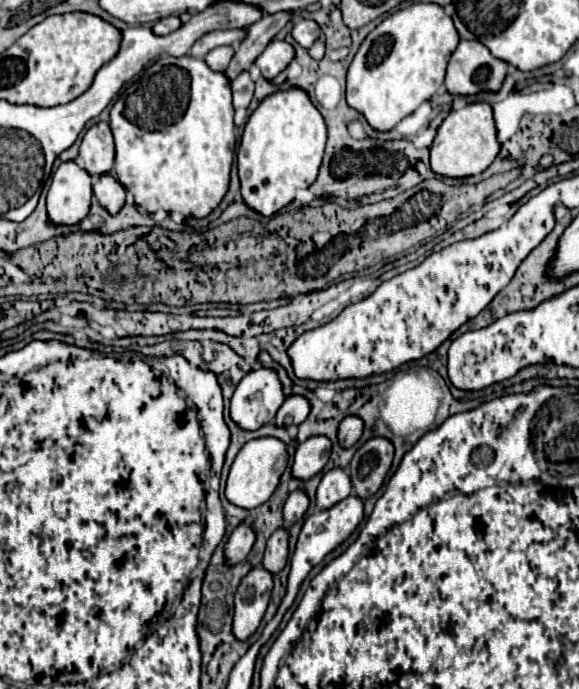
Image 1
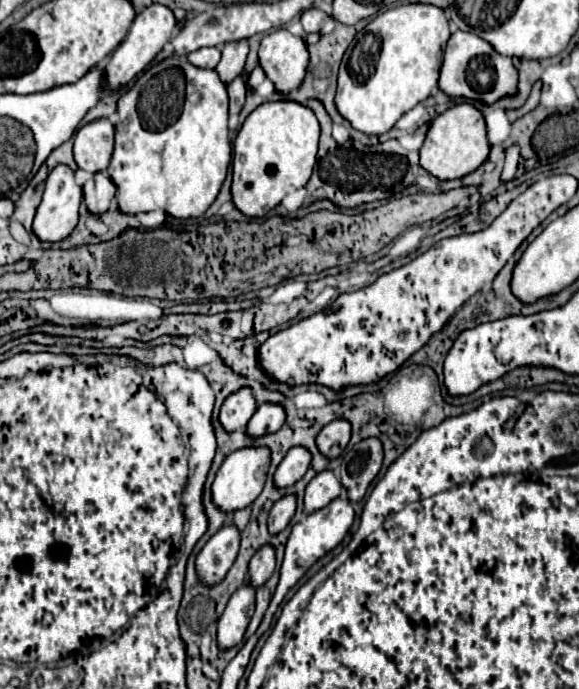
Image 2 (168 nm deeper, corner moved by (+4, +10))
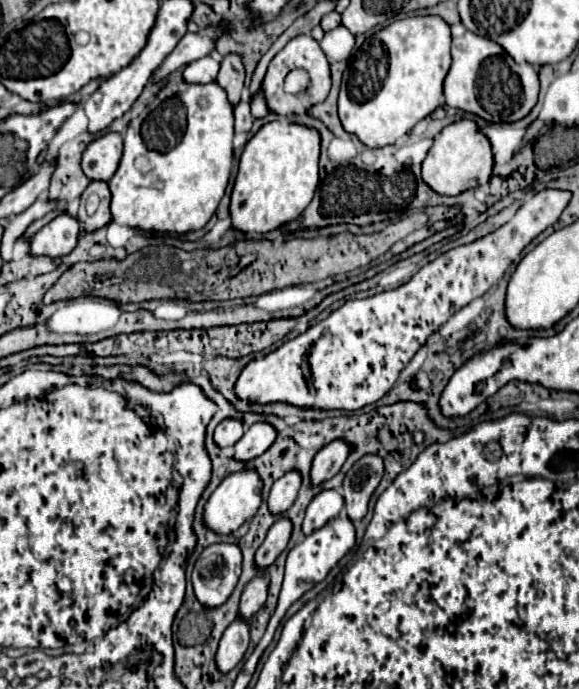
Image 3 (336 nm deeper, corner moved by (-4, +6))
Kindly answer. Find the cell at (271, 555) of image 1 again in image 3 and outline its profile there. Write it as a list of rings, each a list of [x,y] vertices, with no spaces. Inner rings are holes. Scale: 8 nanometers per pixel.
[[[255,577],[243,591],[239,601],[239,619],[249,621],[265,603],[267,599],[267,581],[263,577]]]

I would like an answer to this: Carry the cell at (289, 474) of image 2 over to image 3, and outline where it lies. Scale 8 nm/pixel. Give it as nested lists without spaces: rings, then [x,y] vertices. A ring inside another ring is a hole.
[[[291,471],[291,473],[283,475],[279,481],[275,481],[271,487],[271,493],[267,497],[267,505],[269,505],[271,513],[275,513],[275,515],[285,513],[295,503],[299,487],[301,487],[301,475],[297,471]]]

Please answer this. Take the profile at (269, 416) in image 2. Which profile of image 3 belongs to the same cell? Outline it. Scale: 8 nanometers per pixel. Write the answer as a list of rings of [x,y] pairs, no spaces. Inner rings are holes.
[[[255,423],[243,433],[243,437],[235,443],[235,453],[233,459],[237,461],[249,461],[265,453],[271,443],[275,441],[275,429],[269,423]]]

